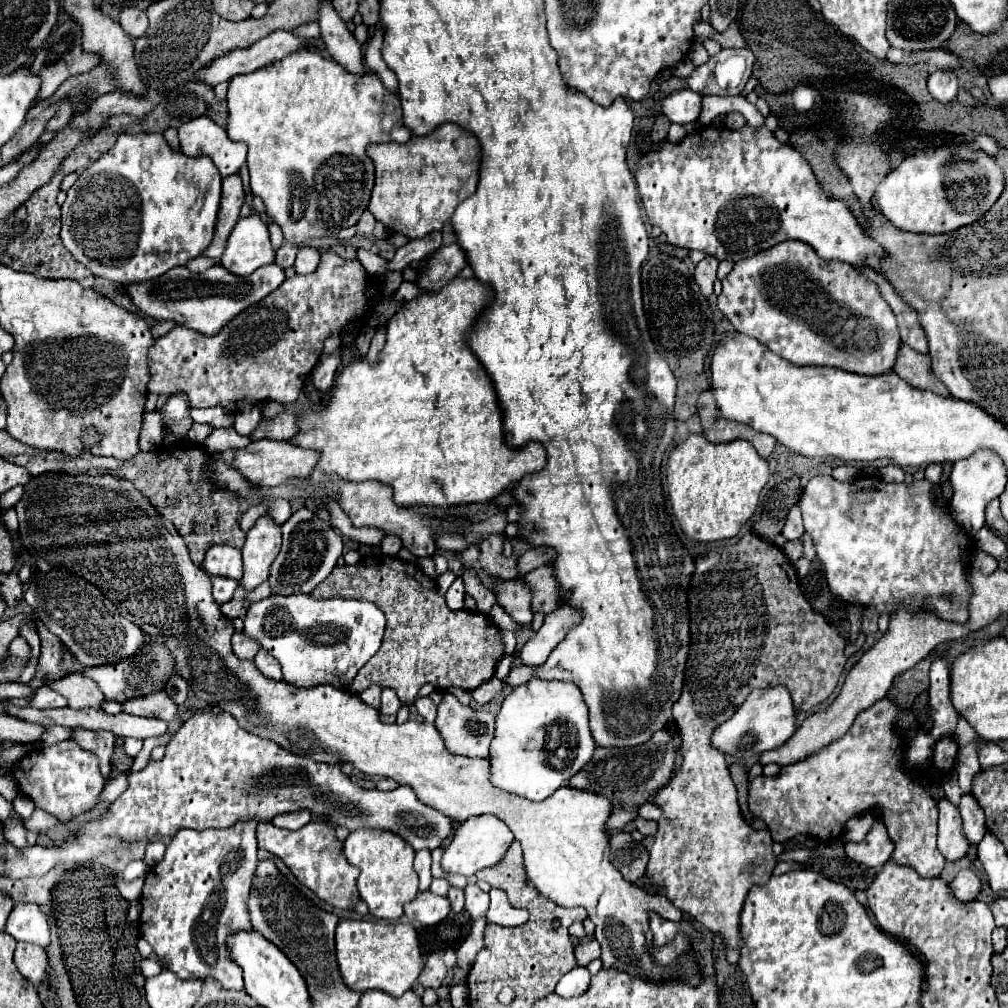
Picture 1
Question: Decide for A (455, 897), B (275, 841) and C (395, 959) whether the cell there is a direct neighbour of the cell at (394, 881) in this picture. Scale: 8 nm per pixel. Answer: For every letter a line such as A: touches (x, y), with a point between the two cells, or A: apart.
A: apart
B: touches (354, 866)
C: touches (389, 921)

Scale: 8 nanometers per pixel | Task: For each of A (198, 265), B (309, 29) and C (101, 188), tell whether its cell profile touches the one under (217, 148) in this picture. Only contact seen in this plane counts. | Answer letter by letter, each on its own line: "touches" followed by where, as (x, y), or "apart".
A: apart
B: apart
C: touches (203, 156)

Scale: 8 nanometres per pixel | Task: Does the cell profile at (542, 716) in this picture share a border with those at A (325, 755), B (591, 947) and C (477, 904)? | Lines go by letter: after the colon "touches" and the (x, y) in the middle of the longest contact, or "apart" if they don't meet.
A: touches (516, 793)
B: apart
C: apart

